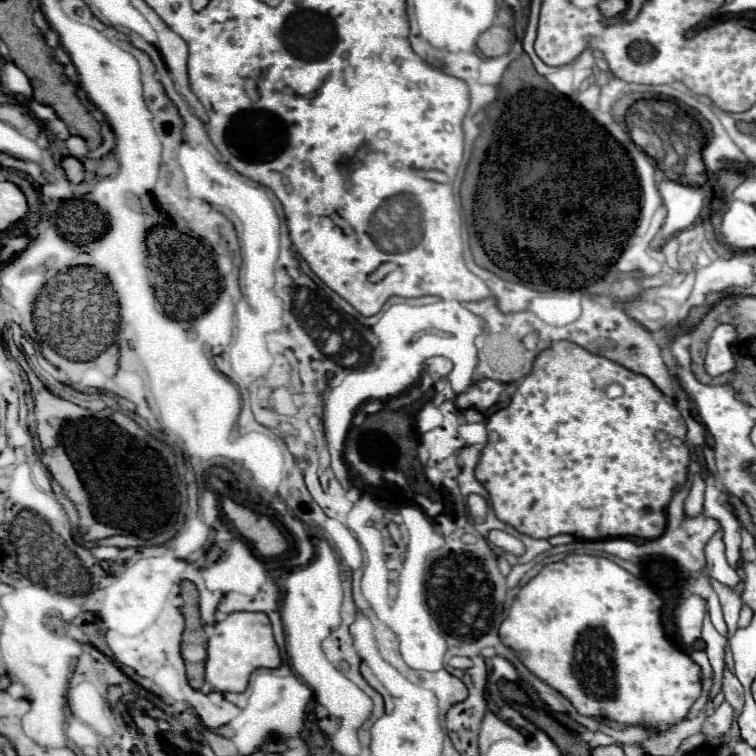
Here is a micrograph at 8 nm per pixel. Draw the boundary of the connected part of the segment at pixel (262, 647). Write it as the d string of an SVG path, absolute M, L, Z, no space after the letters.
M229 613L221 623L215 623L215 631L207 643L205 681L219 693L243 693L249 675L259 667L279 667L281 655L273 639L271 623L265 613Z

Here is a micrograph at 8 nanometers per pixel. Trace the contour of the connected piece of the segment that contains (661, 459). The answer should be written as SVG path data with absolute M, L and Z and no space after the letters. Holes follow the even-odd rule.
M559 341L553 347L537 353L535 361L533 361L533 369L531 373L519 383L519 389L515 391L515 395L511 397L509 405L499 409L497 413L493 413L489 417L489 421L485 421L487 425L487 435L489 435L489 443L483 449L479 467L475 469L475 477L479 479L479 483L487 489L491 505L495 515L513 525L519 533L525 533L533 539L549 539L553 535L561 535L561 533L569 533L577 539L589 539L589 541L597 541L597 539L613 539L613 537L639 537L639 539L657 539L659 535L663 535L665 531L665 513L661 513L663 509L667 509L671 495L675 491L677 485L681 485L687 477L687 465L689 465L689 451L685 441L685 421L681 417L681 413L677 411L677 407L665 399L665 395L653 387L653 383L643 377L643 375L635 375L631 371L627 371L625 367L599 357L595 353L585 351L583 347L571 343L571 341ZM611 383L619 383L623 385L623 395L617 399L609 399L605 389Z

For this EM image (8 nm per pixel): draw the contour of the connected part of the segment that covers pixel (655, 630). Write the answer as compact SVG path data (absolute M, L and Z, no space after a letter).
M567 555L563 561L557 563L549 563L541 569L539 575L535 575L529 583L525 583L519 591L519 597L515 597L511 609L509 609L509 617L501 623L499 629L499 637L503 641L503 645L507 645L517 659L541 681L545 681L547 685L551 685L553 689L557 689L565 699L571 701L571 705L587 717L603 717L603 719L613 719L619 721L623 725L655 725L659 729L667 729L679 721L683 721L683 717L689 713L691 705L695 703L695 699L701 693L701 679L699 679L699 667L691 661L691 657L683 651L679 651L677 647L673 647L669 643L669 639L663 633L661 627L661 599L657 597L657 593L647 587L639 577L631 575L629 571L621 569L619 565L615 565L611 559L607 557L597 557L597 555Z

